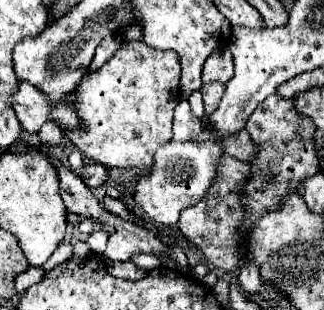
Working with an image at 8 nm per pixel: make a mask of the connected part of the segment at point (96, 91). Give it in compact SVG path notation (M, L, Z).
M124 40L122 46L114 52L114 56L112 56L102 68L98 68L96 72L92 72L90 76L84 76L84 78L80 80L80 84L78 84L78 88L76 88L76 98L74 98L74 102L72 102L72 108L76 110L76 116L80 118L80 128L78 128L78 130L70 130L70 132L66 132L66 134L68 134L70 142L80 150L82 156L86 156L86 158L90 158L90 160L94 160L94 162L100 162L100 164L104 164L106 168L120 168L120 170L124 170L124 168L150 168L150 166L152 166L152 156L154 156L154 152L156 152L166 140L172 138L172 114L174 114L176 104L178 104L180 98L182 98L182 94L180 94L180 90L178 90L178 84L180 84L180 58L178 58L178 54L176 54L174 50L154 50L154 48L150 48L148 44L144 44L144 42L126 42L126 40Z

